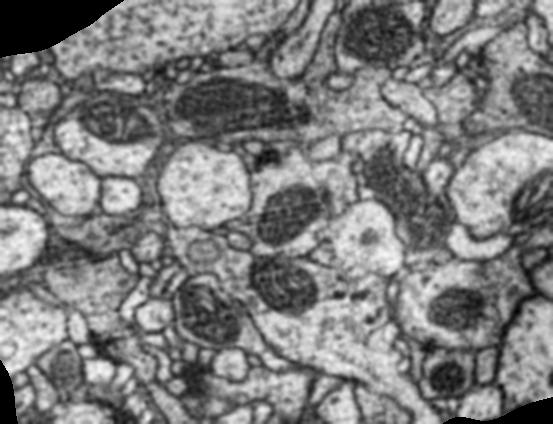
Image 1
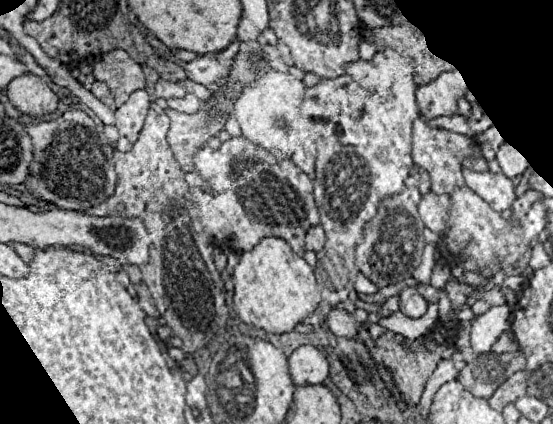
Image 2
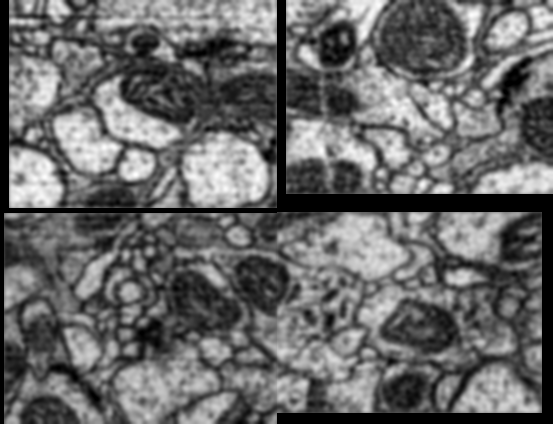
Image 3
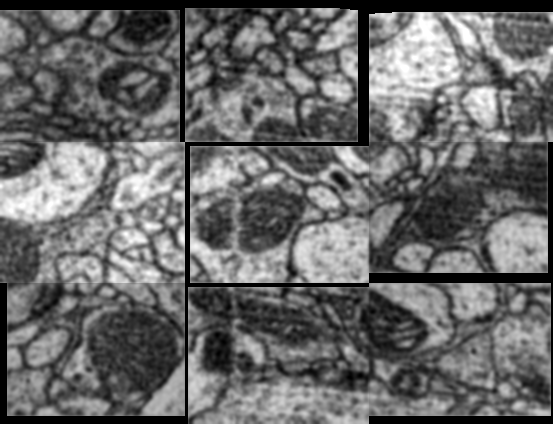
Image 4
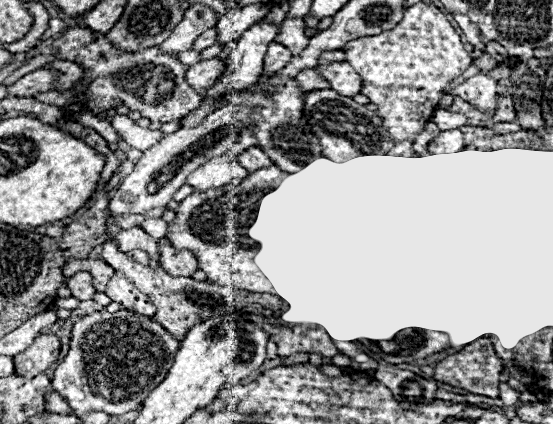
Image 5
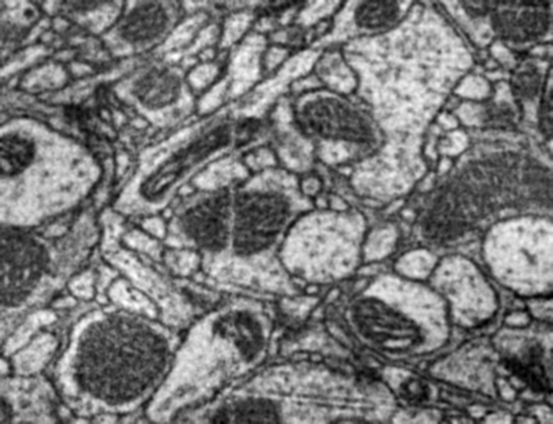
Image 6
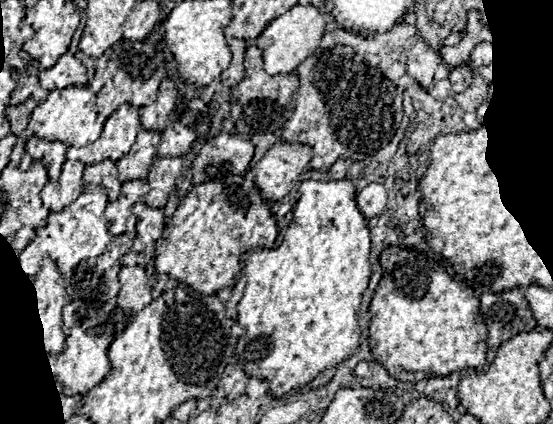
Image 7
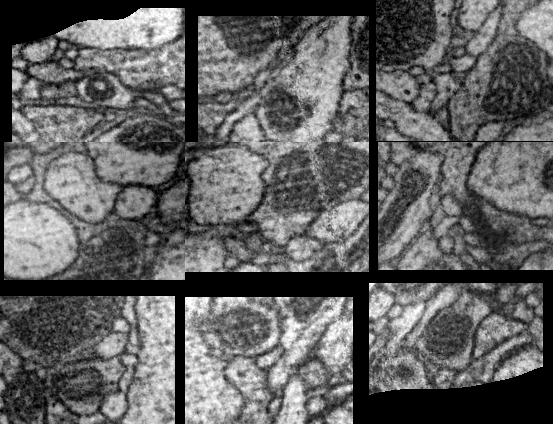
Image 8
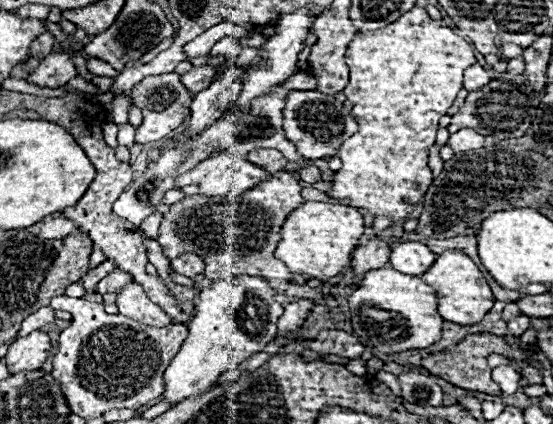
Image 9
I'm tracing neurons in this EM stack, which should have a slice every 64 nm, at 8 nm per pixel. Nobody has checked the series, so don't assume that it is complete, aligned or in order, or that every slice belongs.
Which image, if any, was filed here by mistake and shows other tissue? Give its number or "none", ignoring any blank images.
7

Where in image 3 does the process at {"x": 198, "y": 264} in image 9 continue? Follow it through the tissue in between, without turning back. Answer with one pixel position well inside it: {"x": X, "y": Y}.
{"x": 393, "y": 151}

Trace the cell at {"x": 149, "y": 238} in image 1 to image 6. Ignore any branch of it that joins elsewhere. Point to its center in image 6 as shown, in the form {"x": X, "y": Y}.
{"x": 381, "y": 241}

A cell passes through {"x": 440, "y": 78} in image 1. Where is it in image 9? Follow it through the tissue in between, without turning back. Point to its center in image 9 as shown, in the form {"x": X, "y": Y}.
{"x": 91, "y": 279}

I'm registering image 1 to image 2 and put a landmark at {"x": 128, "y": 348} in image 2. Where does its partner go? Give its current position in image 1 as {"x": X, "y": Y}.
{"x": 187, "y": 31}

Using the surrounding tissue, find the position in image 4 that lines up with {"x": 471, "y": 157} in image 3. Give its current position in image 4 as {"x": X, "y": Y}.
{"x": 88, "y": 232}

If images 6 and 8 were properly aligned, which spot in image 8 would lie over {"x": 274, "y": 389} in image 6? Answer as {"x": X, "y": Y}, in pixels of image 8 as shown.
{"x": 242, "y": 57}

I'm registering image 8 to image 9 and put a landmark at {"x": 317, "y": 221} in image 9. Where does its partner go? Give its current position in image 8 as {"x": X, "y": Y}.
{"x": 235, "y": 204}

